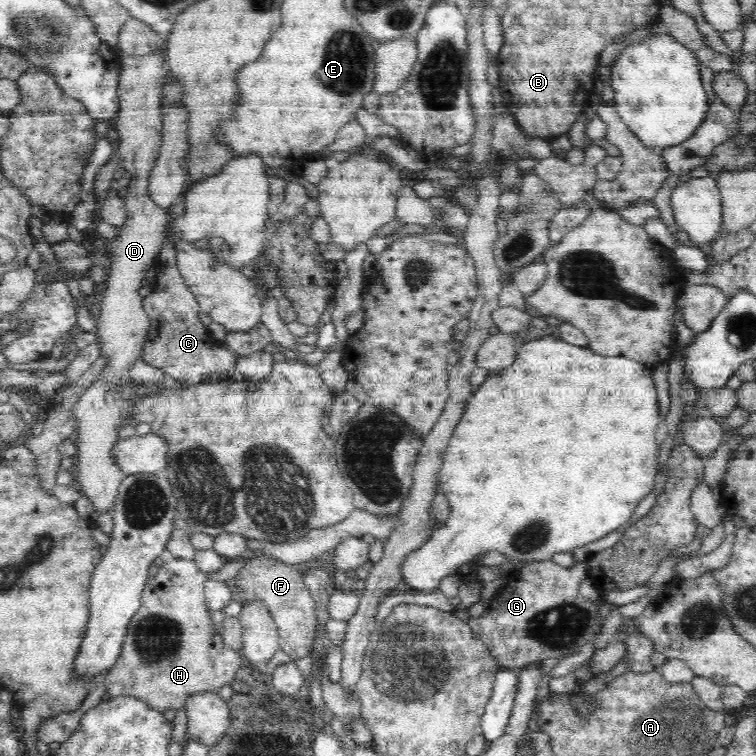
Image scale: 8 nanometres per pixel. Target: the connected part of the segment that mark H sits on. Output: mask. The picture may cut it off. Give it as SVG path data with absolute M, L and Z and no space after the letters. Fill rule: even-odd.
M174 558L158 567L157 574L146 583L142 591L141 607L129 622L120 656L106 676L105 692L109 698L133 696L158 712L178 712L185 706L188 696L202 692L218 693L220 688L232 685L236 672L246 664L234 648L227 648L216 632L217 626L206 605L206 581L206 573L198 568L194 560Z

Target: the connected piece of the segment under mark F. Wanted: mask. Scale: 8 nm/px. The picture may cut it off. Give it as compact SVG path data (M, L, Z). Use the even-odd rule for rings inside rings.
M254 557L253 559L244 560L244 566L240 568L235 576L234 590L238 592L240 601L243 605L250 604L254 600L261 600L267 605L267 609L275 620L275 624L279 633L279 649L286 652L292 661L304 658L312 653L314 646L314 638L317 638L317 622L316 622L316 605L312 599L312 593L306 587L303 581L302 572L292 567L292 565L284 564L282 561L270 557Z

